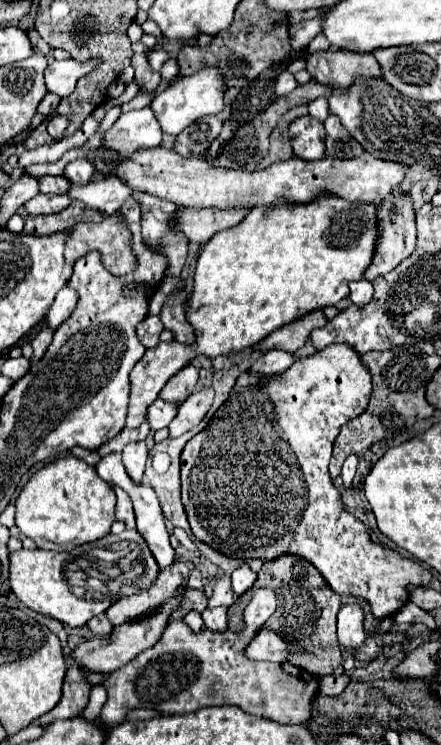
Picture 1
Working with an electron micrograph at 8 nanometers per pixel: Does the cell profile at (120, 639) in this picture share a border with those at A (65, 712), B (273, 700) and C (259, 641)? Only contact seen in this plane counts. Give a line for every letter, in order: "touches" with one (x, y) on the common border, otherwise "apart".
A: touches (80, 666)
B: touches (138, 652)
C: apart

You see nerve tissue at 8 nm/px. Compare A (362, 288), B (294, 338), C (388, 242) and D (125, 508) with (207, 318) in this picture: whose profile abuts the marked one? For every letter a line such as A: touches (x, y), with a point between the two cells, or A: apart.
A: touches (350, 282)
B: touches (287, 324)
C: touches (375, 241)
D: apart

